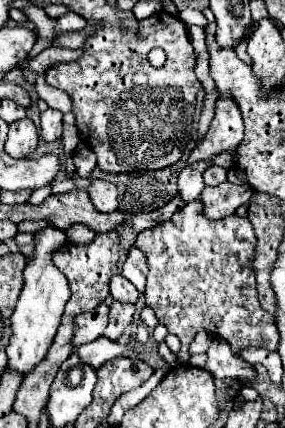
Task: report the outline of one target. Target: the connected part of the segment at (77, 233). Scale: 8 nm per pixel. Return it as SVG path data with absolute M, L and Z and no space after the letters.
M85 224L71 226L65 234L67 234L67 242L69 242L69 244L75 244L75 246L89 244L89 242L95 238L95 232L93 232L89 226L85 226Z

